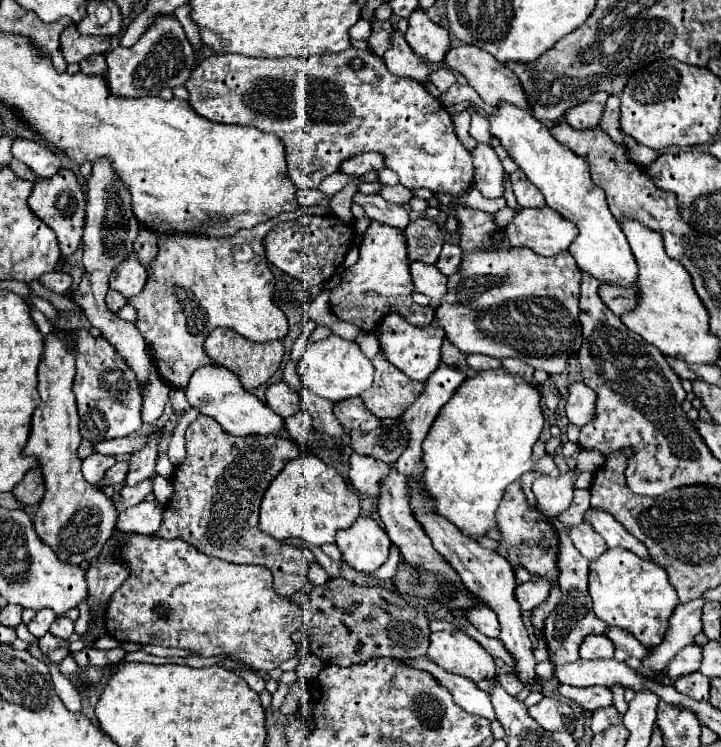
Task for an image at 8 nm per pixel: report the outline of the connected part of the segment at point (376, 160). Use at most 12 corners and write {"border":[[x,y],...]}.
{"border":[[361,153],[345,159],[339,173],[361,177],[383,169],[379,153]]}

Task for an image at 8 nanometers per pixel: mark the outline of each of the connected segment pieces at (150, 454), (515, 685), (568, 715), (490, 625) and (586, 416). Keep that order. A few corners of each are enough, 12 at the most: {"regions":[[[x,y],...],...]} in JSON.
{"regions":[[[149,435],[147,445],[129,459],[127,485],[155,473],[157,437]],[[515,673],[499,675],[501,685],[509,695],[523,689]],[[543,697],[529,715],[545,731],[574,731],[573,709]],[[475,607],[465,619],[487,637],[499,637],[493,609]],[[571,383],[565,405],[579,427],[595,415],[597,393],[585,383]]]}

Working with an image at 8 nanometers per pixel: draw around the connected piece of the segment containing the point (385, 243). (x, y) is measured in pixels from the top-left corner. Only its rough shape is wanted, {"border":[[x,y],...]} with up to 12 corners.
{"border":[[371,221],[331,291],[337,319],[373,333],[387,313],[427,327],[399,229]]}

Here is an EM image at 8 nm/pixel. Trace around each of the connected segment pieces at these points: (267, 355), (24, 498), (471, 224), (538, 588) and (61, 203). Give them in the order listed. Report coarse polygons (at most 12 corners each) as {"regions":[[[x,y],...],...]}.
{"regions":[[[211,331],[203,349],[249,391],[279,369],[283,341]],[[39,469],[25,473],[11,491],[25,505],[43,499],[43,475]],[[460,205],[461,249],[489,251],[493,215]],[[543,577],[519,583],[515,599],[527,613],[549,595],[551,585]],[[69,169],[37,179],[29,209],[67,257],[83,235],[85,195]]]}

